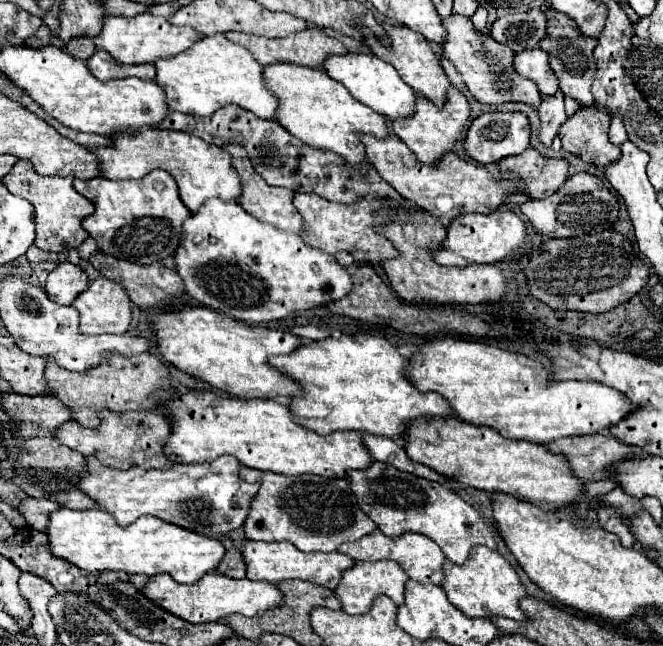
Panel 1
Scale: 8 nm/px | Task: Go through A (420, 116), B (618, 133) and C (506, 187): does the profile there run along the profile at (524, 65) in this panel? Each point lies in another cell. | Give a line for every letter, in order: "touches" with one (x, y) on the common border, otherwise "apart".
A: apart
B: apart
C: apart

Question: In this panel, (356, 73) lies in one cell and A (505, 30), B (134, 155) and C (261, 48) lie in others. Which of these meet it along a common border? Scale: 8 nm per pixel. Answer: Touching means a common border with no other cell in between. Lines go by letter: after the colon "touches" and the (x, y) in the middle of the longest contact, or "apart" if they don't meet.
A: apart
B: apart
C: touches (330, 55)

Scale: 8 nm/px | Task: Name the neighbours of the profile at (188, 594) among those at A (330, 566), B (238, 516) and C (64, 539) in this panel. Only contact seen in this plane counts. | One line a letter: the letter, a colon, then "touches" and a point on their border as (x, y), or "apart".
A: touches (259, 580)
B: apart
C: touches (178, 581)

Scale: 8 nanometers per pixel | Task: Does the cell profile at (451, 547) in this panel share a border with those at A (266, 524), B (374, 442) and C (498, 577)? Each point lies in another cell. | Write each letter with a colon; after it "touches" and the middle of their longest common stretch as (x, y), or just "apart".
A: touches (358, 505)
B: touches (411, 473)
C: touches (469, 553)

